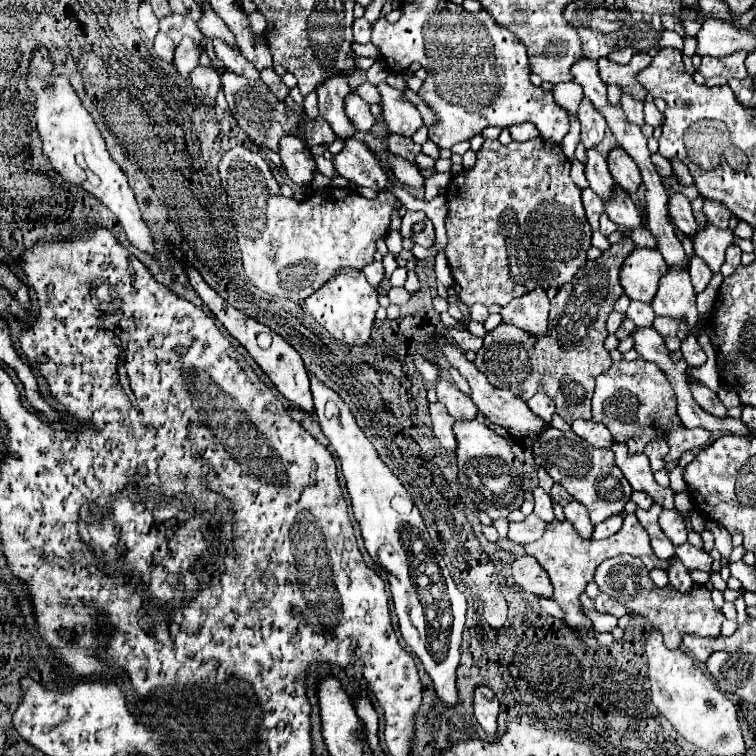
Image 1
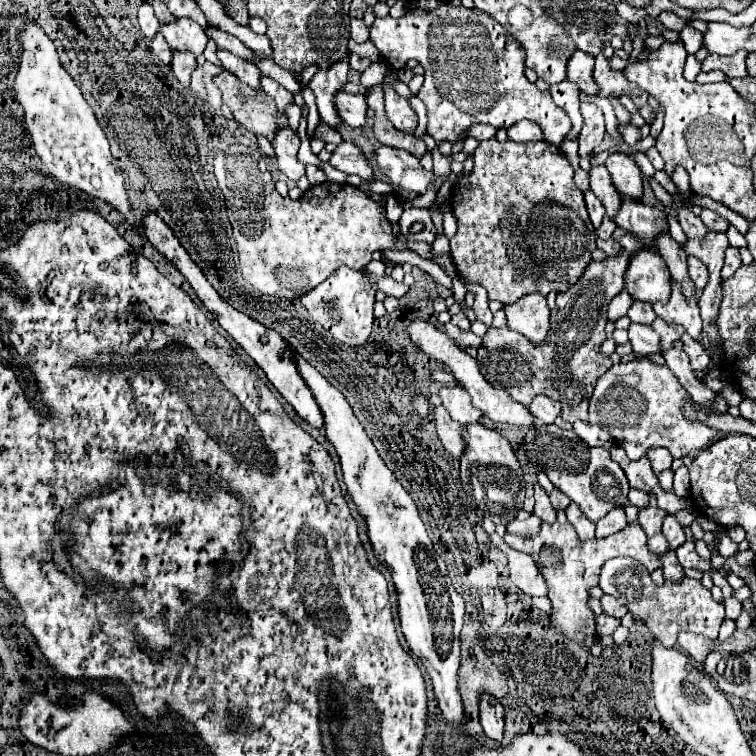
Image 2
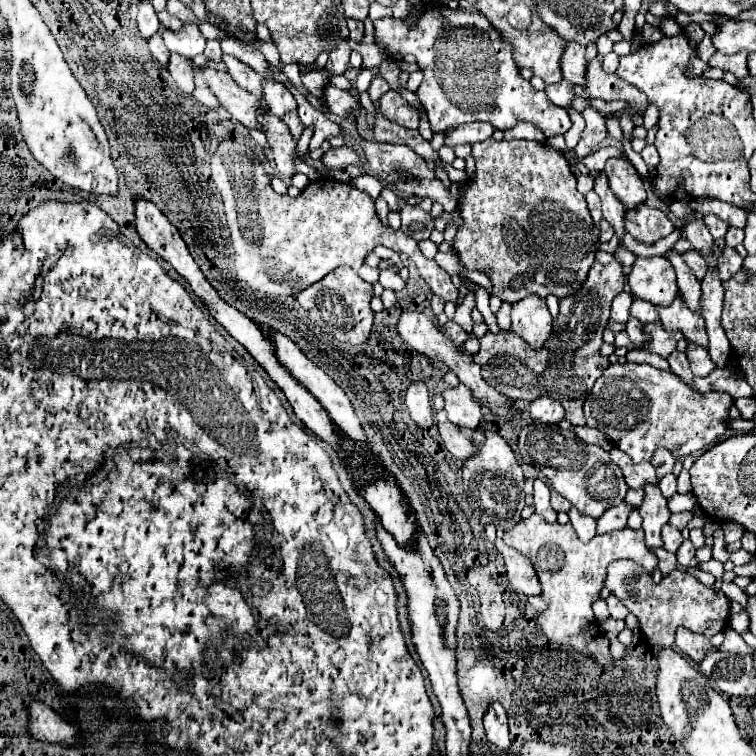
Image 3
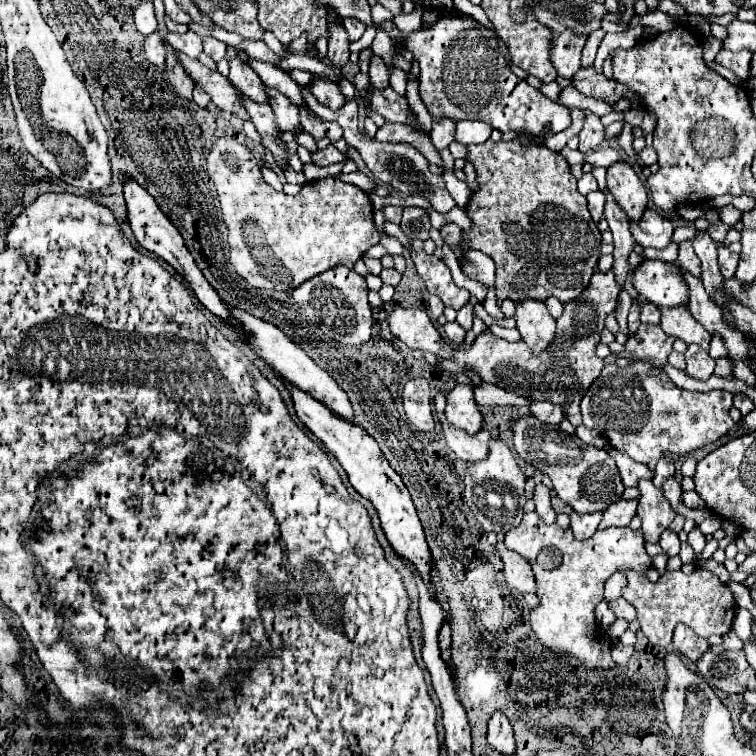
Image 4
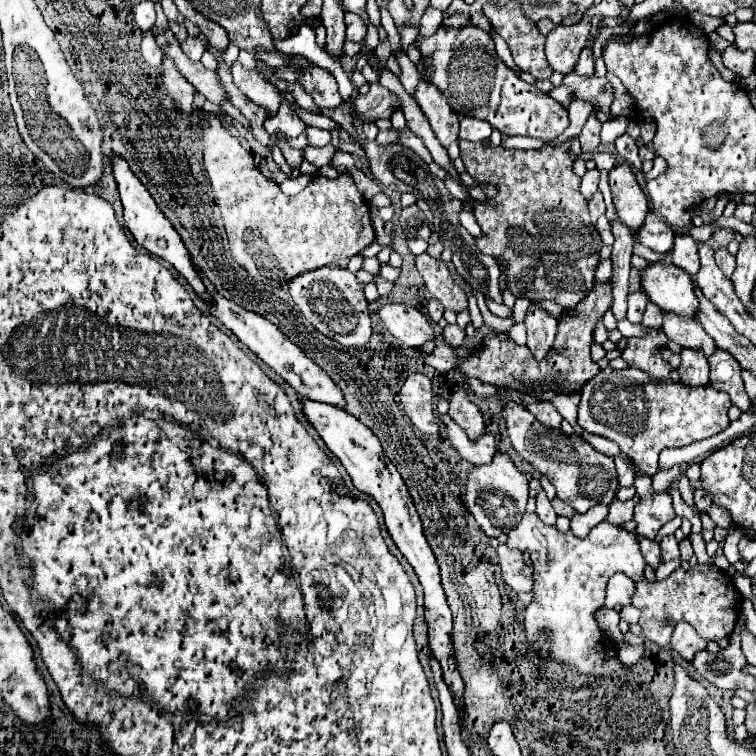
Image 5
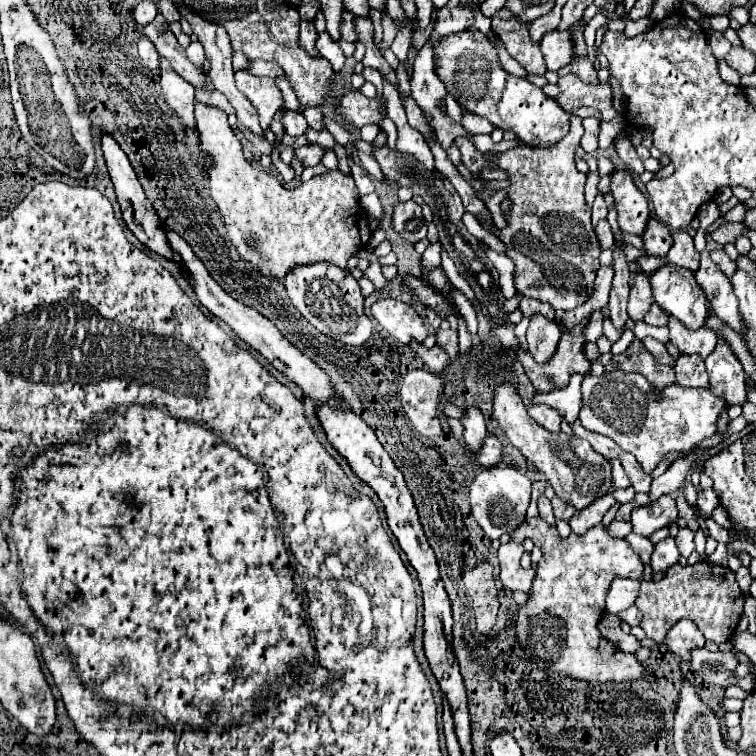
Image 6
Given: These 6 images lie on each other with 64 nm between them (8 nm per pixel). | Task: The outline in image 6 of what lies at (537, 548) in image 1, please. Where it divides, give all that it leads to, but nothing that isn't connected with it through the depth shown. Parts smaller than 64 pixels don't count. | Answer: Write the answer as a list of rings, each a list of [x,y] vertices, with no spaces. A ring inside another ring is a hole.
[[[620,504],[610,508],[604,520],[584,536],[570,534],[568,538],[560,538],[556,526],[548,526],[542,518],[526,520],[512,532],[514,542],[530,538],[544,552],[536,568],[528,602],[520,606],[516,616],[516,640],[518,644],[528,644],[530,640],[534,646],[544,644],[546,654],[550,654],[552,670],[556,670],[556,674],[562,678],[570,676],[590,684],[626,684],[646,674],[636,654],[618,650],[610,640],[602,638],[598,630],[600,614],[604,612],[604,600],[612,580],[616,576],[642,580],[644,568],[638,554],[626,544],[626,540],[604,532],[604,524],[614,520],[618,506]],[[556,654],[560,654],[558,660]]]

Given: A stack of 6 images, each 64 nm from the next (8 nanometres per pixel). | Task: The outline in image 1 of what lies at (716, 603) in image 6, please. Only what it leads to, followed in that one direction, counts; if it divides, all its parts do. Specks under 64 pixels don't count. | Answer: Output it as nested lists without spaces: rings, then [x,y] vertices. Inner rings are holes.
[[[614,556],[602,562],[596,568],[594,576],[600,592],[612,596],[618,600],[622,606],[626,606],[630,612],[640,614],[650,620],[650,624],[662,632],[664,636],[664,646],[668,648],[678,648],[680,640],[684,634],[696,634],[696,636],[718,636],[720,626],[724,622],[724,612],[714,606],[710,598],[710,590],[702,584],[692,584],[688,592],[680,592],[674,586],[664,586],[658,588],[646,570],[646,566],[634,558],[634,556]]]

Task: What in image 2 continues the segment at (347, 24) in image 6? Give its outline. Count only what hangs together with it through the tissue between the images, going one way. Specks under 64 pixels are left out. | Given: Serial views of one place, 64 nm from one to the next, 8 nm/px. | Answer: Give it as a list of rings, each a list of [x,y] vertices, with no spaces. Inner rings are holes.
[[[350,20],[350,30],[352,30],[352,40],[354,42],[366,42],[368,40],[368,26],[364,24],[364,20]]]

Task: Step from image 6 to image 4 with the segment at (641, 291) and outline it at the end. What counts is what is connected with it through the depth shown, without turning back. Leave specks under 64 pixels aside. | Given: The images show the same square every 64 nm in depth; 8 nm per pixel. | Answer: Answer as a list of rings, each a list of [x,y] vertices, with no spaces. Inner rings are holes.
[[[632,300],[632,308],[630,308],[630,314],[628,314],[628,328],[630,328],[630,334],[634,334],[640,326],[640,314],[638,314],[638,300]]]

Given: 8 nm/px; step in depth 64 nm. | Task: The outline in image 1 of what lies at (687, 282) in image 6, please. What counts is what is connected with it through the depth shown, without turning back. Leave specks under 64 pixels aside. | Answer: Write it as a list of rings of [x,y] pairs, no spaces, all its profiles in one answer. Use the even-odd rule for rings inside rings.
[[[636,248],[620,270],[620,282],[630,300],[652,302],[660,278],[668,272],[668,264],[656,248]]]

